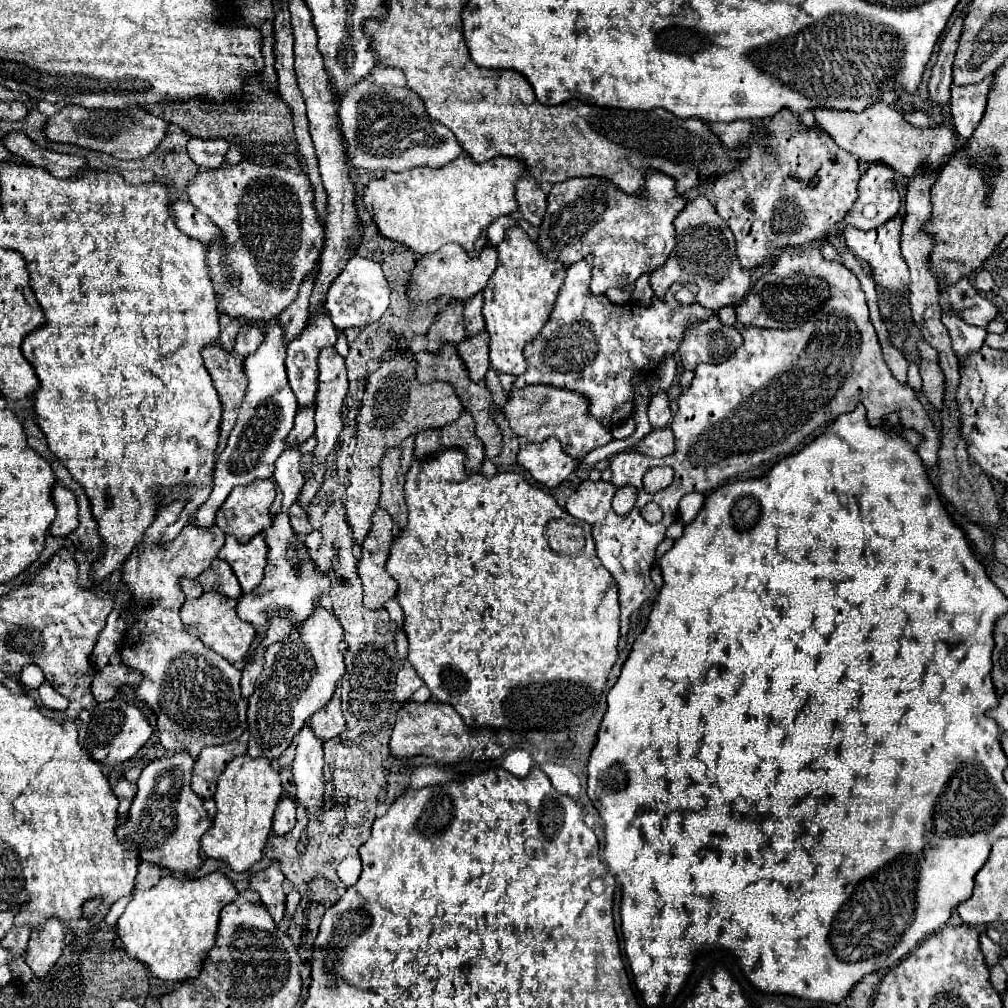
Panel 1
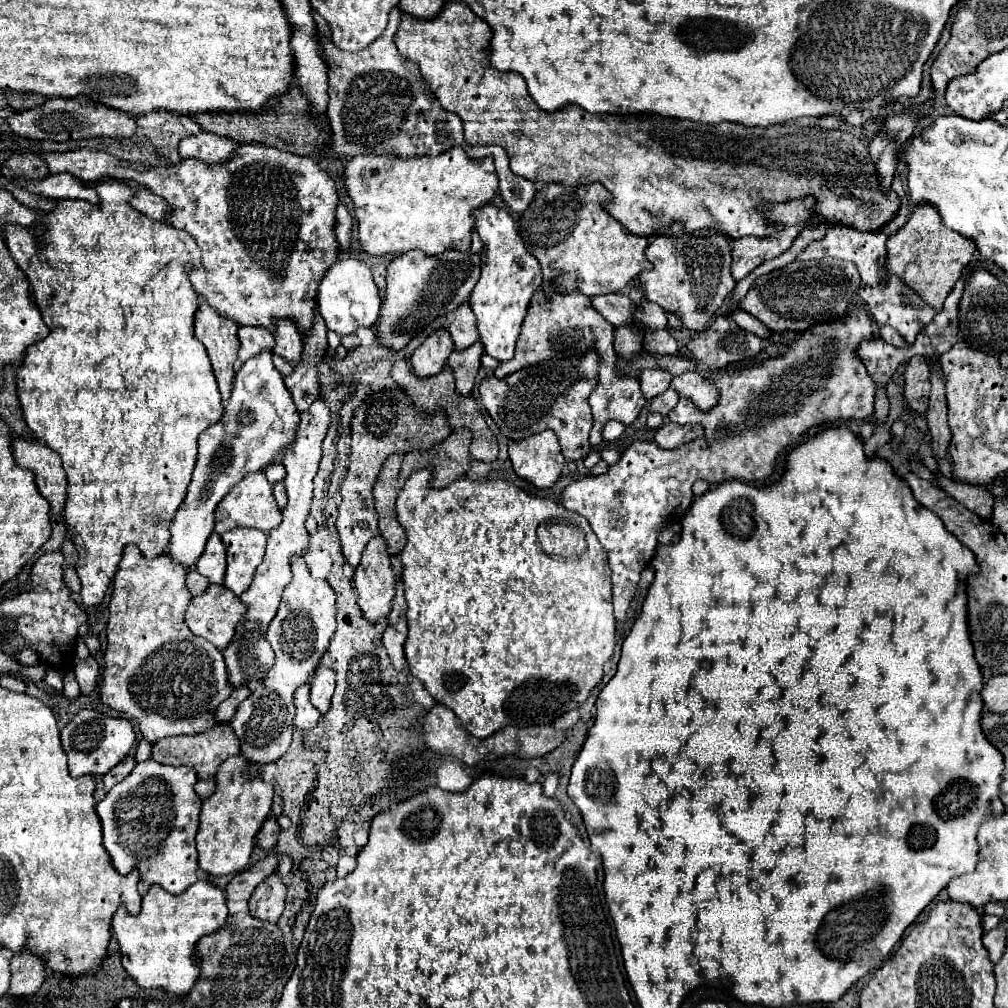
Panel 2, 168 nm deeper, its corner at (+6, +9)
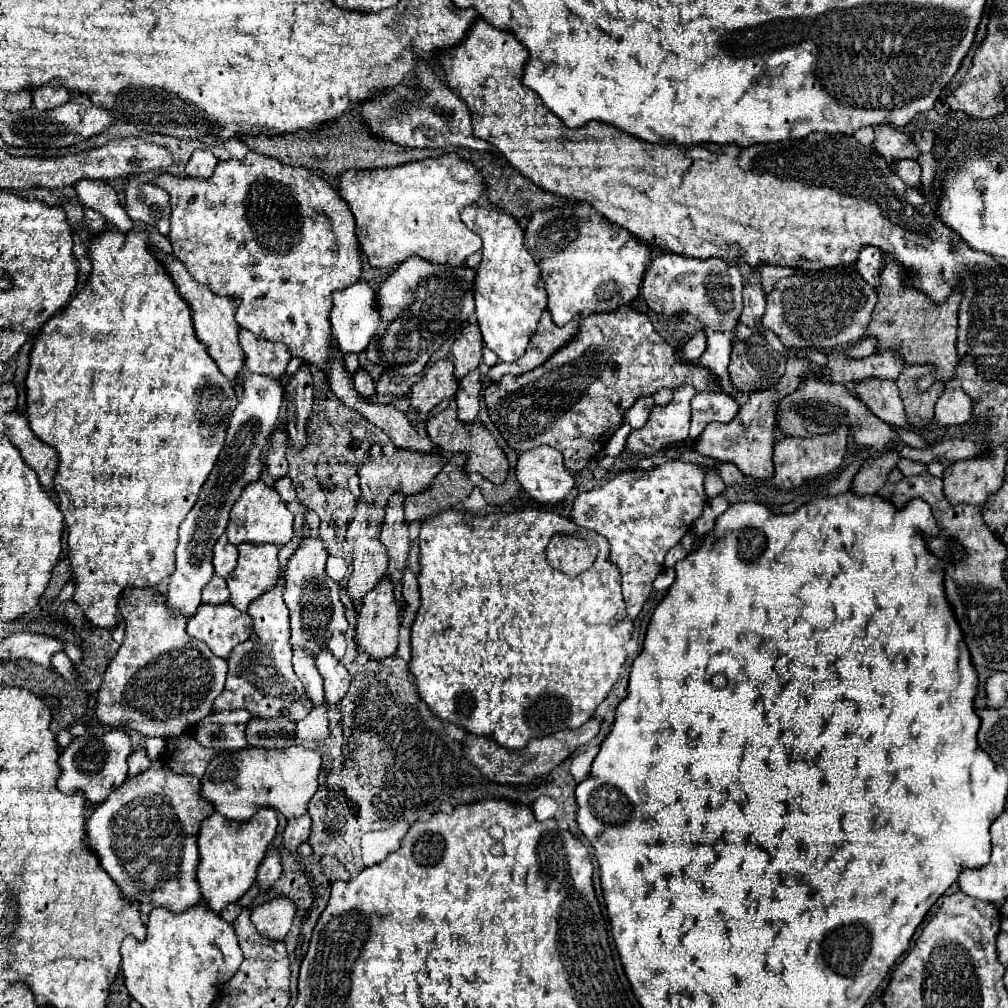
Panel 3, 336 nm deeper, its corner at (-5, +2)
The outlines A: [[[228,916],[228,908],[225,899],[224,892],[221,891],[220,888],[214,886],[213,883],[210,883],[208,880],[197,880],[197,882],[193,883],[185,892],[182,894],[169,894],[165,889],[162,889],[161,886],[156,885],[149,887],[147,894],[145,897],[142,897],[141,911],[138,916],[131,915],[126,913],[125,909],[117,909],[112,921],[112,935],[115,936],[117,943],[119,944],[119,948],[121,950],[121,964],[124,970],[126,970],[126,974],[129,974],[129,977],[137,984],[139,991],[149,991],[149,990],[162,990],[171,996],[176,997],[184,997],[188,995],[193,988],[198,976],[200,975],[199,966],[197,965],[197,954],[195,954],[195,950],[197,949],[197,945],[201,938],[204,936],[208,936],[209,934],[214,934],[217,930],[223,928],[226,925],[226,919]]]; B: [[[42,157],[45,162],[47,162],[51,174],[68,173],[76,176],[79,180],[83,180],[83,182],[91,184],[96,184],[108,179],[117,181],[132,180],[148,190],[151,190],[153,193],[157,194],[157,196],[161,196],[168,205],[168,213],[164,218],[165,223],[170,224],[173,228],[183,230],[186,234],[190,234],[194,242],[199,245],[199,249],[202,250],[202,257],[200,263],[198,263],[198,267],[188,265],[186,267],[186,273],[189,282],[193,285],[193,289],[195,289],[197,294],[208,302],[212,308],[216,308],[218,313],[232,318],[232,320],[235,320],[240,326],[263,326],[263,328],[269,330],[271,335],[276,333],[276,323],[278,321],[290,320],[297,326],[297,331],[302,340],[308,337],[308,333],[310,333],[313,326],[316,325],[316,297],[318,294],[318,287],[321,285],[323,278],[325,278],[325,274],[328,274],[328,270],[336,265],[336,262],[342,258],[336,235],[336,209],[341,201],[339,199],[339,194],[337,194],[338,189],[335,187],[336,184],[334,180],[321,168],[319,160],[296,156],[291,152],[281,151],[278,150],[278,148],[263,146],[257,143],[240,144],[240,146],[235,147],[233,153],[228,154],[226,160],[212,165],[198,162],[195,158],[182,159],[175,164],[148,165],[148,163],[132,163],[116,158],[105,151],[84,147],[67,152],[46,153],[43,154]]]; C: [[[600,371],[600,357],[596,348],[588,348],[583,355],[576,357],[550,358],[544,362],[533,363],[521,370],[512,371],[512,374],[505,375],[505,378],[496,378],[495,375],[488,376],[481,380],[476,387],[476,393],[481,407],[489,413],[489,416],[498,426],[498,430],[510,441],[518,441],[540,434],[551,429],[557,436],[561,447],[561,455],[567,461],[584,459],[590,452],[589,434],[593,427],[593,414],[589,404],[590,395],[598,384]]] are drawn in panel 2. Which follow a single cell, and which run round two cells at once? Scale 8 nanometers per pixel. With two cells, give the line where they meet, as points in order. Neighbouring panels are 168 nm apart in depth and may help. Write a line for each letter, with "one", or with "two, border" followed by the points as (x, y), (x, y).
A: one
B: one
C: one

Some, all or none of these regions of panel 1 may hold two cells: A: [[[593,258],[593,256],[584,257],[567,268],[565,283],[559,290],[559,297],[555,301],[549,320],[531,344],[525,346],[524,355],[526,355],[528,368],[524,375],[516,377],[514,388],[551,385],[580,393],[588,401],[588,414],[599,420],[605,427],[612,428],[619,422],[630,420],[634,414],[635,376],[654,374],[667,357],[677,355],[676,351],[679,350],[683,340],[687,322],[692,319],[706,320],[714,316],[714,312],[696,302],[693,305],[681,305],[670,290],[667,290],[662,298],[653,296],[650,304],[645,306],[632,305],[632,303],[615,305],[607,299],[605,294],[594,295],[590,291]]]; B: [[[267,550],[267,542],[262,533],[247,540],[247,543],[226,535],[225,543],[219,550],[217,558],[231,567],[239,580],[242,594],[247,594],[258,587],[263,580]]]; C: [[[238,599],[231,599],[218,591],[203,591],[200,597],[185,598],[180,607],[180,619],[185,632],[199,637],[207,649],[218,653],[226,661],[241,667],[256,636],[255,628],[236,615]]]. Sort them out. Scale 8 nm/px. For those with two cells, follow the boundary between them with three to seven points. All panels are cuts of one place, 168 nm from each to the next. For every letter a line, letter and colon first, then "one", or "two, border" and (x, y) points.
A: one
B: one
C: one

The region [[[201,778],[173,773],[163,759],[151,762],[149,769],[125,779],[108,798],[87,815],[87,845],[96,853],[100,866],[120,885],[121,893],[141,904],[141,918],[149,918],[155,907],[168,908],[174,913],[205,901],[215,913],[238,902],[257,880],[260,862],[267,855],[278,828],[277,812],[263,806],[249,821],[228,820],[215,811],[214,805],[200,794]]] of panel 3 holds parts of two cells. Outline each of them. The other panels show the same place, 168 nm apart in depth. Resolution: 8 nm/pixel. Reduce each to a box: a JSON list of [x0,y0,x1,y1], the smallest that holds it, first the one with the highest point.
[[87,759,214,918],[197,806,279,913]]

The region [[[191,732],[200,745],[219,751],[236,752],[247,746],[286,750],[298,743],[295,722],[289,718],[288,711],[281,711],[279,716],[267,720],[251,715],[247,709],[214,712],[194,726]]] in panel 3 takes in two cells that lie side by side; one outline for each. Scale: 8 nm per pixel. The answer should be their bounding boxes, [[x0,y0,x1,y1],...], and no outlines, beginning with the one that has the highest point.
[[191,709,252,752],[245,711,298,750]]

